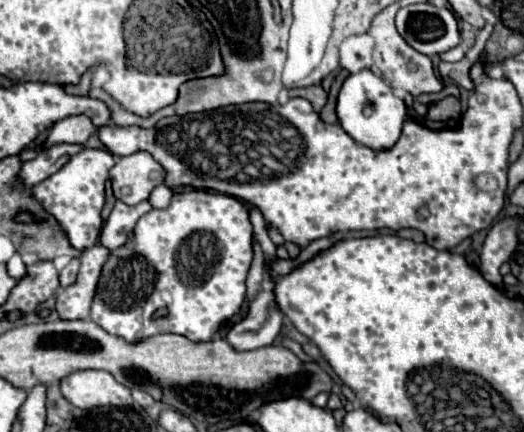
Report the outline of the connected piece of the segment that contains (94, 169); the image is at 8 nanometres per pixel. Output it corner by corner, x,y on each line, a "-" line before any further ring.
85,148
83,152
71,156
59,172
55,172
53,176
49,176
33,188
33,194
43,202
45,210
61,222
69,242
79,250
91,248
99,240
99,232
103,226
101,208
105,202
105,180
113,164
115,158
111,152

